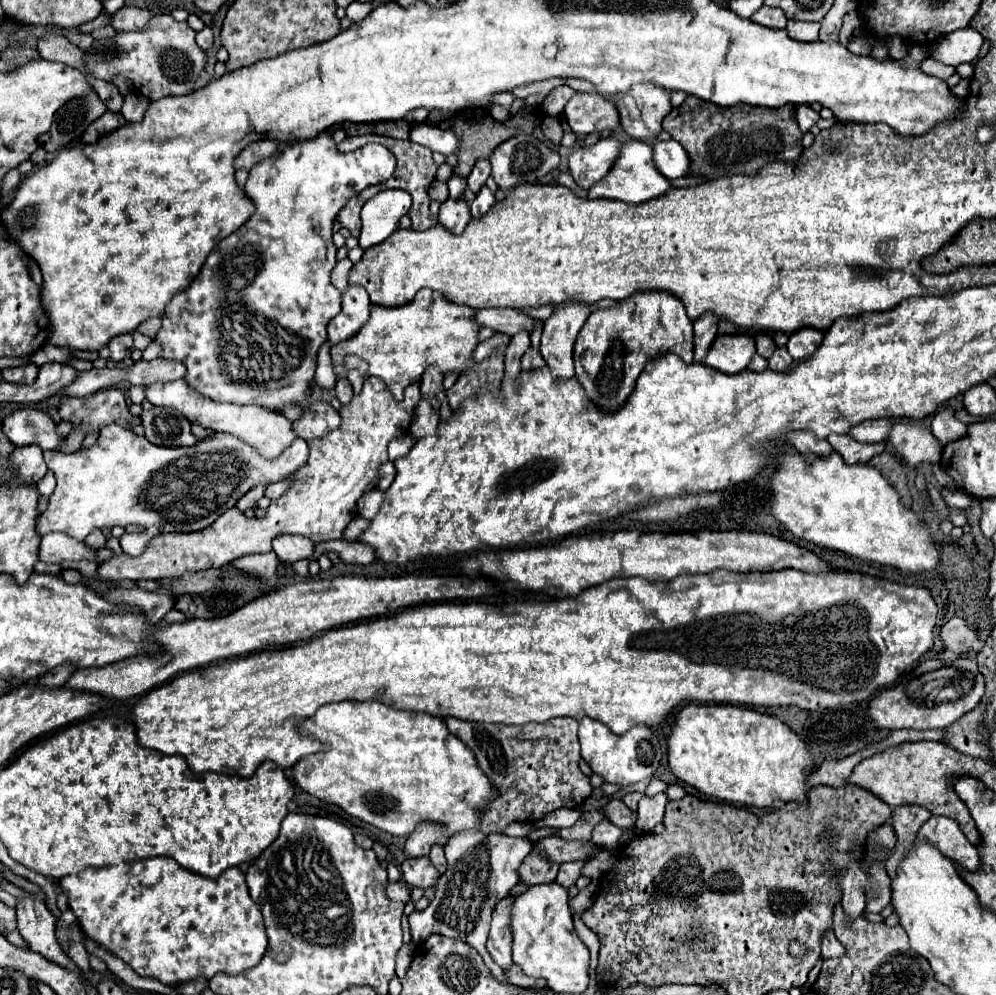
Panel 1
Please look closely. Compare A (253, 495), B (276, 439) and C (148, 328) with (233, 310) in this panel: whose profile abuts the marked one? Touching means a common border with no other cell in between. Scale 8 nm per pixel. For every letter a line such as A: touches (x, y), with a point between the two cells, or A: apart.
A: apart
B: touches (227, 402)
C: touches (159, 328)

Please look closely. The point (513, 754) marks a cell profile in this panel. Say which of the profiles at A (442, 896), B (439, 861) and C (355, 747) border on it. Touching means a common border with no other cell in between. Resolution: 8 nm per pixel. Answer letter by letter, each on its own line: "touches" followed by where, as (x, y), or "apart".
A: touches (489, 833)
B: apart
C: touches (477, 765)

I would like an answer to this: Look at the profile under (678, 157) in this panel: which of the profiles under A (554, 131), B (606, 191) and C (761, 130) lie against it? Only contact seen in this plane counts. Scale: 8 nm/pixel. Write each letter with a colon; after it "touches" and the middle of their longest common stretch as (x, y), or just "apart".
A: apart
B: touches (656, 167)
C: touches (686, 152)

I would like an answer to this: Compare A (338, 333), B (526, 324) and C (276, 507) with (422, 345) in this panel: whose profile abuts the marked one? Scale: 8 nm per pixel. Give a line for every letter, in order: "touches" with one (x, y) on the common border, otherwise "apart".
A: touches (358, 331)
B: touches (475, 319)
C: touches (390, 391)

